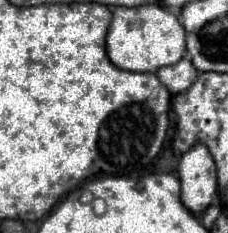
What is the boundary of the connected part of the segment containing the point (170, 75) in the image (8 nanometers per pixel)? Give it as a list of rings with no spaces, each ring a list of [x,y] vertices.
[[[184,57],[184,59],[178,61],[176,65],[160,67],[160,69],[158,69],[158,77],[160,77],[160,81],[168,87],[168,91],[170,91],[172,95],[176,95],[176,93],[186,91],[186,89],[196,81],[198,71],[194,69],[192,61]]]

